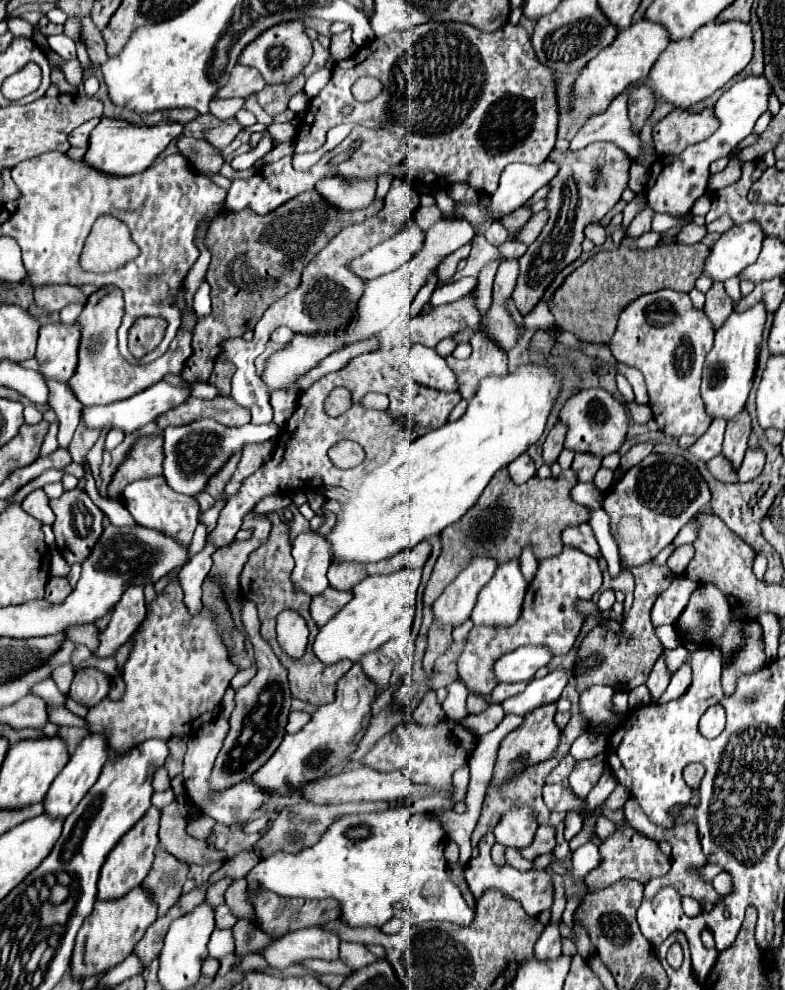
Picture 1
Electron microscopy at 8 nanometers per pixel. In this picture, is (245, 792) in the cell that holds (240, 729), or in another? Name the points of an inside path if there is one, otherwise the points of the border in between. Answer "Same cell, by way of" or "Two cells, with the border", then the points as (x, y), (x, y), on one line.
Two cells, with the border (228, 720), (228, 735), (212, 768), (210, 784), (213, 785), (214, 790), (222, 791), (243, 782), (243, 779), (250, 778)

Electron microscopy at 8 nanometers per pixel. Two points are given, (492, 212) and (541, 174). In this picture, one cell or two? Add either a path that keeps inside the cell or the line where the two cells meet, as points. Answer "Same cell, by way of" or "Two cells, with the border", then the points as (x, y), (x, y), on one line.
Same cell, by way of (514, 187)

